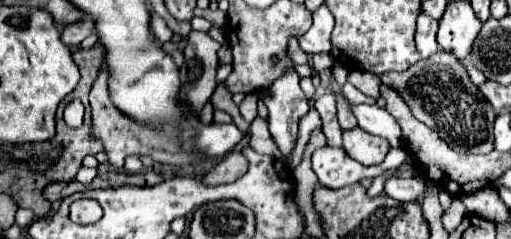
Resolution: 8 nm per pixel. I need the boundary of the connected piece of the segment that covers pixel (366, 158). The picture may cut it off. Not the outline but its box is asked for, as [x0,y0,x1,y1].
[342,128,390,166]

